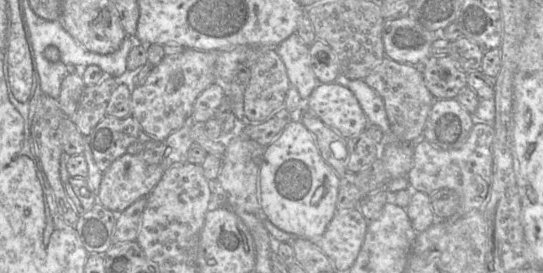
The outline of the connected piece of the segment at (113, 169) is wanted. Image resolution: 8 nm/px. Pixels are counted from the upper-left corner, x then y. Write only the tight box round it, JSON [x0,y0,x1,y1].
[97,154,163,213]

